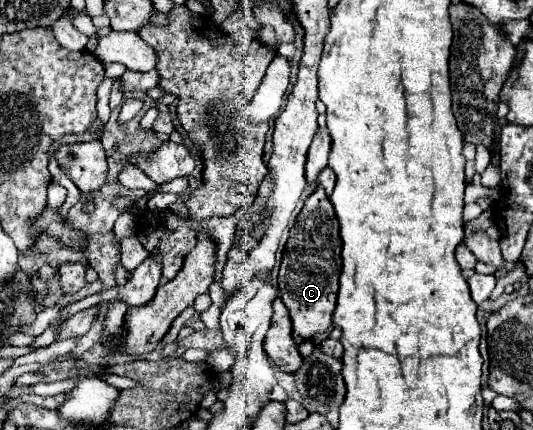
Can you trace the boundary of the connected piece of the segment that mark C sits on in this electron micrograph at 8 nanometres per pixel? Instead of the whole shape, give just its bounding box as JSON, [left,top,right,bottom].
[278,186,342,344]

